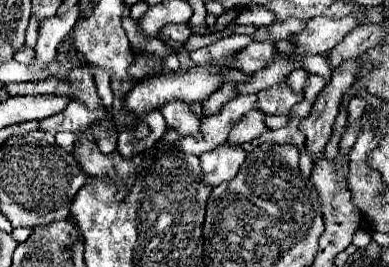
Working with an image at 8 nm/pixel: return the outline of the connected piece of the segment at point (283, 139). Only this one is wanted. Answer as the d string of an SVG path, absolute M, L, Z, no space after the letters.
M292 119L284 129L278 129L278 131L268 131L262 141L270 141L270 143L292 143L296 147L304 147L304 133L298 129L298 121Z

